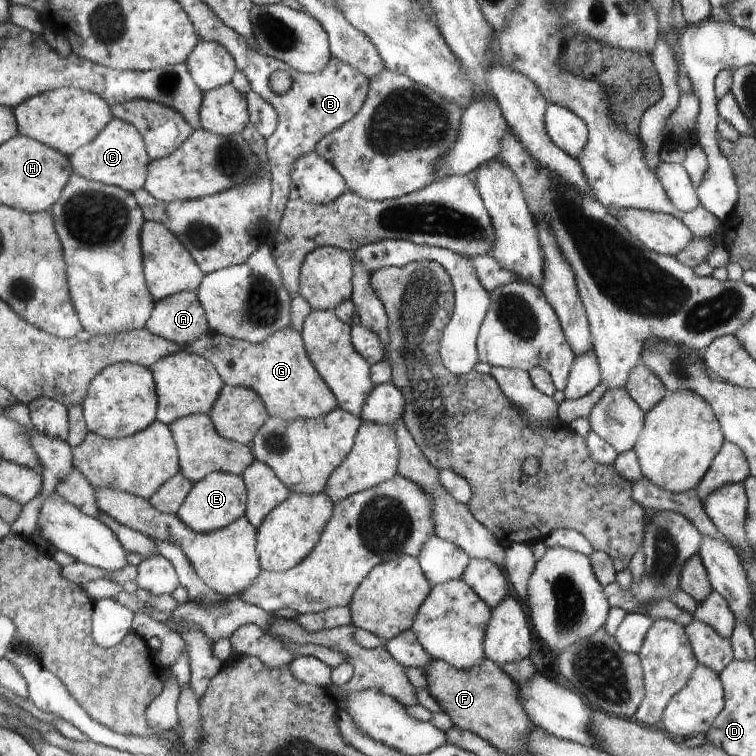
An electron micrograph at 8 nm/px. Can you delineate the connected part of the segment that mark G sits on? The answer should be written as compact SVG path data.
M292 327L281 330L261 344L211 332L201 340L185 346L187 352L211 362L225 385L249 386L264 400L270 417L285 421L299 418L317 419L340 407L336 395L309 358L304 339Z

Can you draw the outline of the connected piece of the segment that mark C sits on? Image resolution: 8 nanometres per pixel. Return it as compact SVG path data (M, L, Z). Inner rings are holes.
M116 117L91 144L77 150L70 160L74 173L82 178L117 186L133 194L145 189L148 181L148 167L152 162L144 136L133 124L128 124Z

